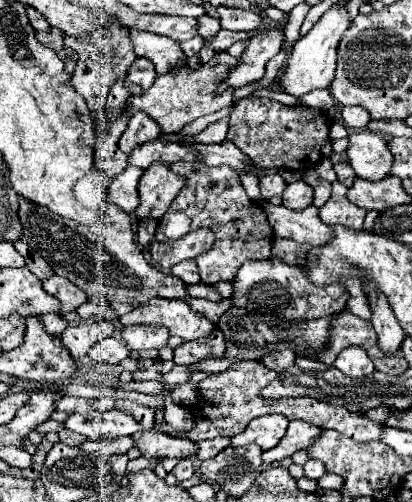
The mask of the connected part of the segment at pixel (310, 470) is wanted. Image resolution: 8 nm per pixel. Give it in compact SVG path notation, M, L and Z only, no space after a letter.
M308 460L306 464L304 464L304 476L306 478L312 478L312 480L318 480L318 478L322 478L326 474L326 468L318 462L318 460Z

